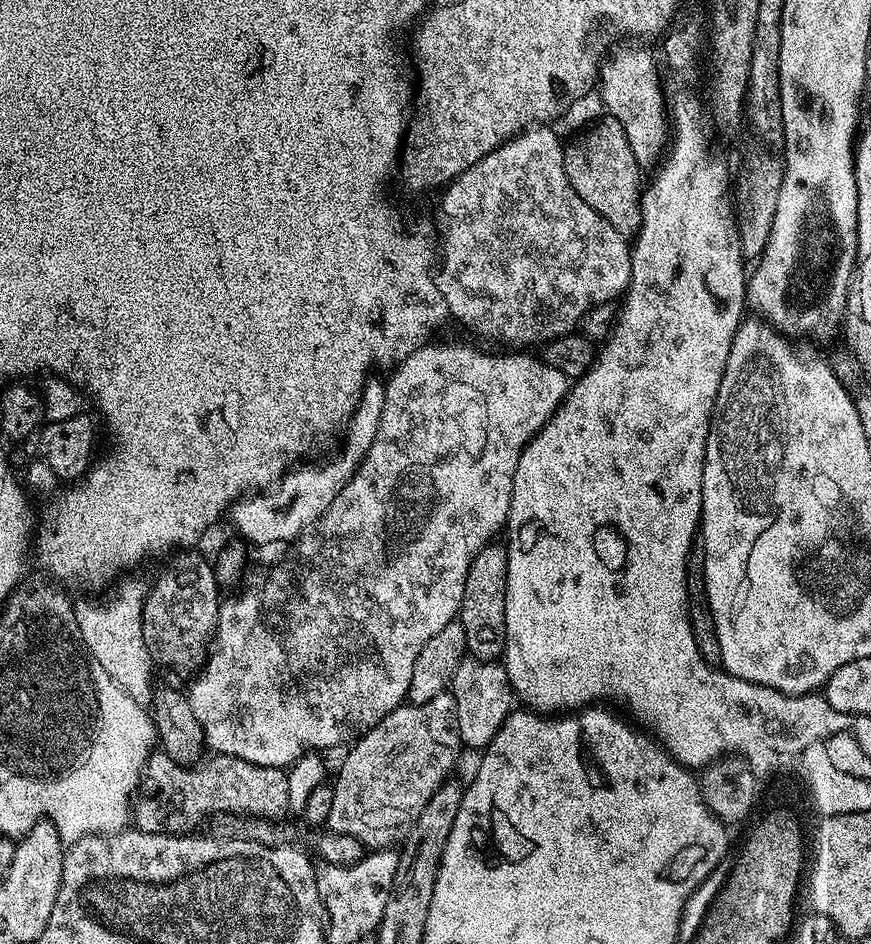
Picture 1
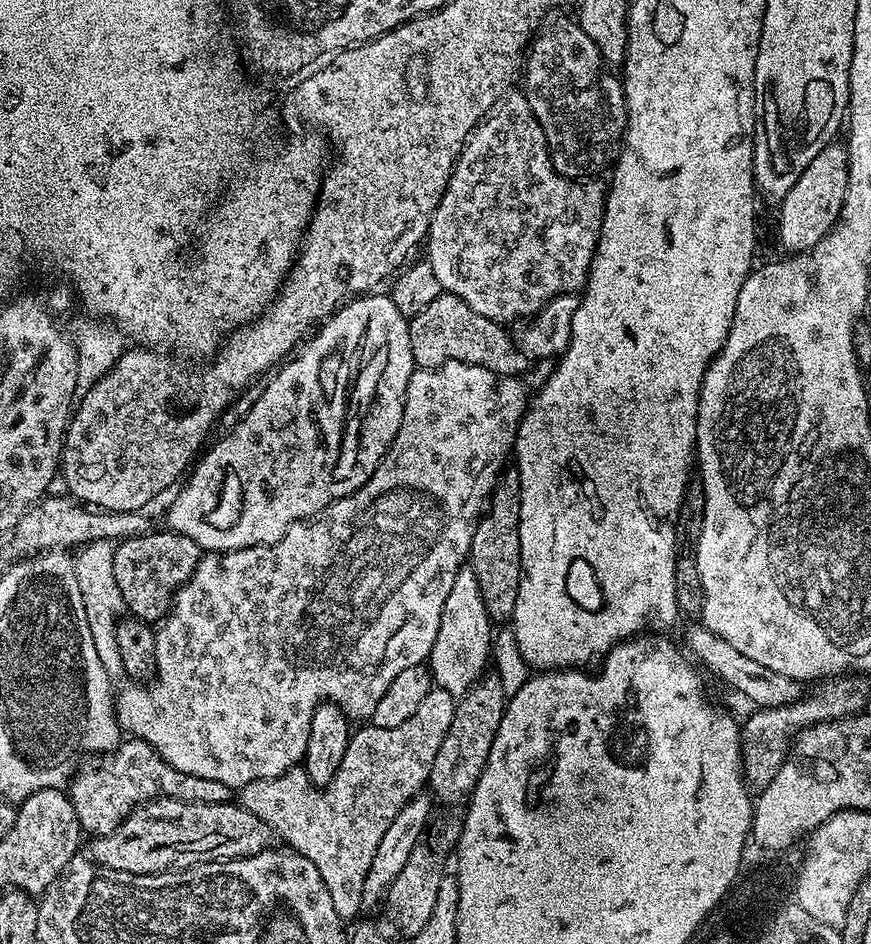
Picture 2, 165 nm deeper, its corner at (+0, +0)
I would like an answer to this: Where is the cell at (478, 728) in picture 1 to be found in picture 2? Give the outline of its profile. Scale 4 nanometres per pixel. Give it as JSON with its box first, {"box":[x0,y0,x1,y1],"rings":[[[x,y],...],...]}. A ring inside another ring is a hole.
{"box":[426,566,494,697],"rings":[[[470,566],[458,570],[454,578],[454,586],[450,595],[446,597],[446,606],[442,606],[442,622],[438,626],[438,638],[434,638],[434,646],[430,650],[426,667],[432,673],[437,688],[444,688],[454,697],[465,696],[472,689],[472,685],[489,671],[490,661],[493,659],[494,624],[486,614],[486,602],[482,602],[482,590],[478,590],[478,574]]]}

